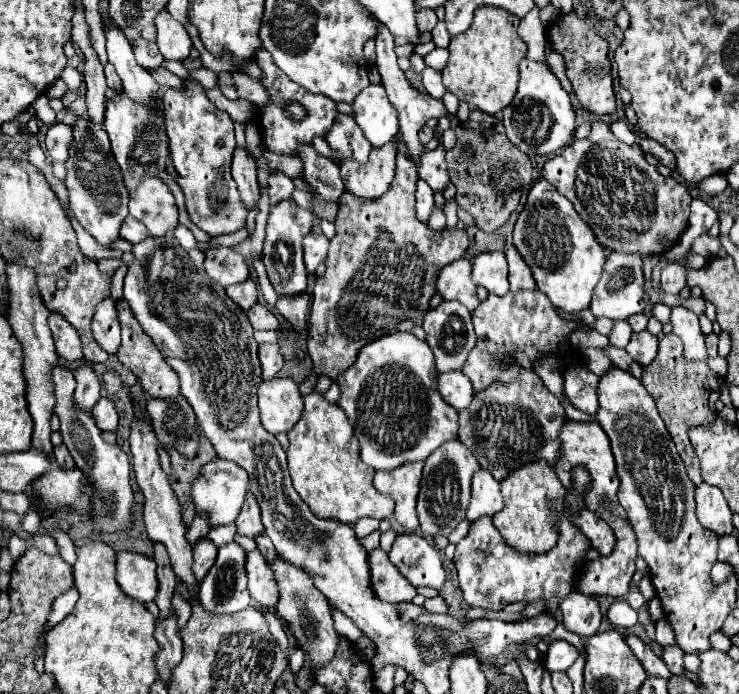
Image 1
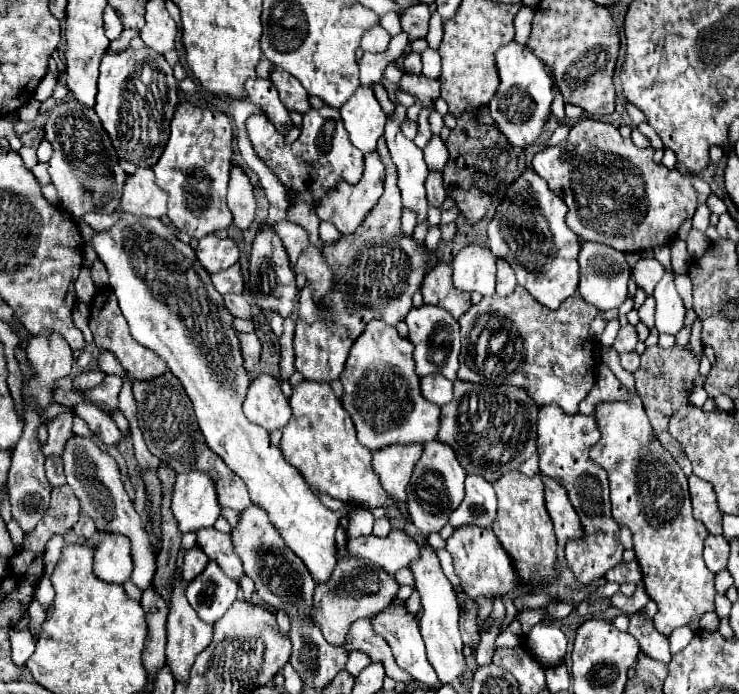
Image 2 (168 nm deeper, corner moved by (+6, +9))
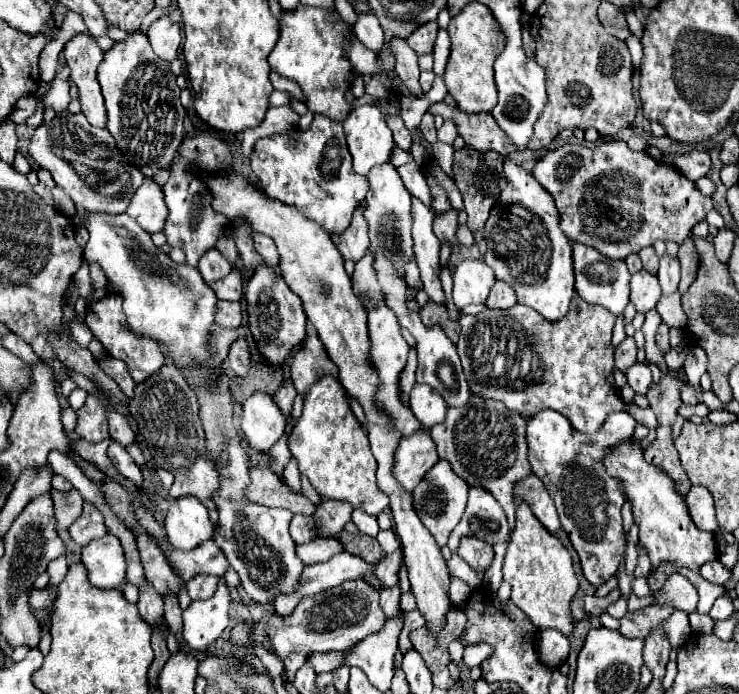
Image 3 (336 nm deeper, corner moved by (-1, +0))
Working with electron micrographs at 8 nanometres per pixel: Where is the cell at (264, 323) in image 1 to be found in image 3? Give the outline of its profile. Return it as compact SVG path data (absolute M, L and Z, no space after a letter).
M218 301L216 325L236 329L242 325L242 305L236 301Z

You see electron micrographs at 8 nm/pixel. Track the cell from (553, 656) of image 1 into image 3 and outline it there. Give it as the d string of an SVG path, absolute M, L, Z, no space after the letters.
M544 629L538 633L538 657L540 661L550 667L558 669L562 663L566 663L570 653L570 641L556 629Z

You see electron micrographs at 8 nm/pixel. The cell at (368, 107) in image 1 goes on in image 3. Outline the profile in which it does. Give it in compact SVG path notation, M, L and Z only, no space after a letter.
M362 105L352 109L342 127L356 173L368 175L372 167L390 161L390 153L394 147L392 131L378 107Z

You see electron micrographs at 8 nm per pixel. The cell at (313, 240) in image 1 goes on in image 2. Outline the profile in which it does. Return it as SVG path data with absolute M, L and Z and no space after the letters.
M289 220L277 222L277 224L273 224L271 228L273 228L273 232L277 232L277 236L279 236L281 242L283 242L283 248L285 248L285 252L287 252L287 256L289 256L289 260L295 264L297 258L299 258L299 254L303 252L305 244L307 244L307 240L309 240L307 230L301 228L299 224L289 222Z

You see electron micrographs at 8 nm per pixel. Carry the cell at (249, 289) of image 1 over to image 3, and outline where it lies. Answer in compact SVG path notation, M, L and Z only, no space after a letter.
M234 269L228 277L214 281L210 285L216 293L218 299L226 299L226 301L240 301L244 295L244 285L242 285L242 275L238 269Z

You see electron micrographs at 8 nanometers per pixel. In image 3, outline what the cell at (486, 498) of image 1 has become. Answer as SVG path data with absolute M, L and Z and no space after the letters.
M470 487L468 507L462 521L452 531L448 547L458 549L458 541L464 535L476 535L482 541L490 541L490 545L508 539L506 513L496 501L496 497L492 497L492 493L488 493L486 489Z

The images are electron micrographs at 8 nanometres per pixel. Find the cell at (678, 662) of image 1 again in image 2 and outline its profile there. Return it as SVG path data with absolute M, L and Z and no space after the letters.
M643 610L629 616L629 630L627 630L641 646L643 652L649 652L651 658L657 658L661 662L669 662L669 638L659 634L653 626L653 622L643 614Z

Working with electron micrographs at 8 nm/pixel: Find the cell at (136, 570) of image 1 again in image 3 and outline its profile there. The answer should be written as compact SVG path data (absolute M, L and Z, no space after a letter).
M104 535L82 549L88 579L100 589L120 589L126 583L126 557L118 537Z

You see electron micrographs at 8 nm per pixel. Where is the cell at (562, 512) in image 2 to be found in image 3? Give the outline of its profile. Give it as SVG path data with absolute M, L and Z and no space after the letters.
M532 475L528 479L524 479L514 493L516 501L526 501L532 509L532 513L540 519L540 523L550 531L556 533L560 529L560 519L558 519L558 511L556 505L548 493L548 489L544 487L544 483Z

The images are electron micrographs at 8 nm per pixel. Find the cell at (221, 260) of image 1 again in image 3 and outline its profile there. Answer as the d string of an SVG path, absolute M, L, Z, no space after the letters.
M214 247L202 255L198 269L200 269L200 275L204 277L204 281L214 283L214 281L226 277L234 269L234 265Z

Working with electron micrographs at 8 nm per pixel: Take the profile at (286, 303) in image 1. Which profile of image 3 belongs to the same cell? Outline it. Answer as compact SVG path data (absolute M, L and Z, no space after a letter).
M292 379L284 381L284 383L280 385L280 389L274 393L274 401L280 405L280 409L284 409L284 415L286 415L286 417L290 417L294 397L296 397L296 389L294 389Z

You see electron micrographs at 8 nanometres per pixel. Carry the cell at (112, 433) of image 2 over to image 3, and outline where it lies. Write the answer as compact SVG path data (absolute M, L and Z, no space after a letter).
M112 439L112 443L110 443L110 447L108 447L108 457L112 459L114 467L116 467L126 479L134 481L138 487L142 485L140 467L134 463L134 459L128 455L128 451L126 451L118 441L114 441L114 439Z

